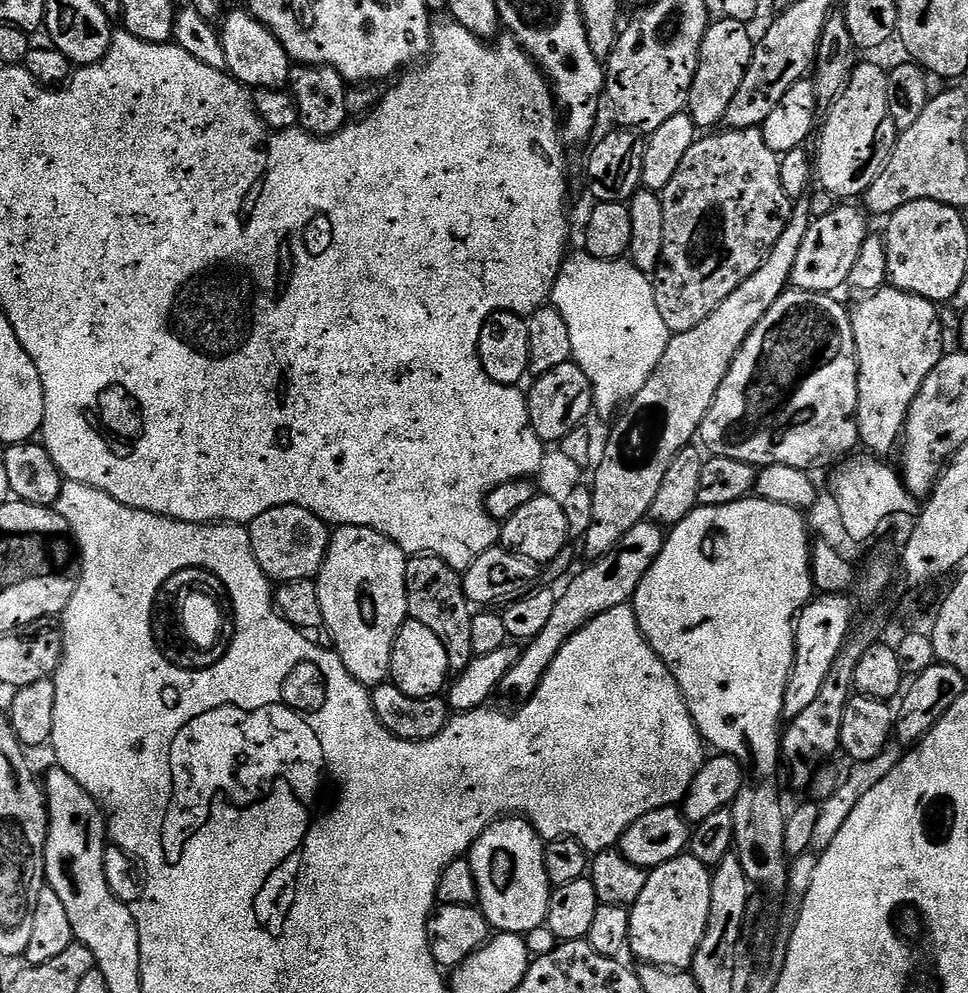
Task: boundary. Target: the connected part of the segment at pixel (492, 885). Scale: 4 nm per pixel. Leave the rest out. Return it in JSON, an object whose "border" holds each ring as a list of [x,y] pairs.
{"border":[[[516,814],[495,820],[474,842],[472,851],[468,853],[466,859],[468,865],[474,870],[474,878],[480,895],[478,907],[497,933],[525,934],[534,930],[535,927],[546,924],[548,903],[552,897],[553,887],[548,883],[546,874],[545,847],[545,841],[538,835],[535,828],[528,823],[527,819]]]}

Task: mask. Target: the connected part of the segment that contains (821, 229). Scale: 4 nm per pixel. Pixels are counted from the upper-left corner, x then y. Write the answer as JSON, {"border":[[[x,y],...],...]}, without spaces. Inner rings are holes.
{"border":[[[841,203],[834,210],[830,210],[830,214],[813,219],[812,225],[806,230],[806,238],[802,238],[798,258],[794,258],[790,281],[793,289],[836,294],[840,287],[848,284],[850,270],[854,270],[854,262],[858,262],[858,253],[862,250],[862,242],[866,242],[870,235],[869,217],[865,209],[860,206],[855,208],[852,204],[855,203]]]}

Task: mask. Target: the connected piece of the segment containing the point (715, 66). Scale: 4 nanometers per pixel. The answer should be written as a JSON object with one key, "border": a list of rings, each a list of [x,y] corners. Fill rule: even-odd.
{"border":[[[727,18],[719,19],[713,19],[708,25],[700,51],[701,62],[694,74],[694,82],[688,95],[686,111],[700,130],[715,129],[723,121],[734,94],[738,94],[738,86],[742,86],[742,78],[746,78],[754,47],[754,36],[748,33],[749,25]],[[719,52],[728,60],[719,60],[716,57]]]}

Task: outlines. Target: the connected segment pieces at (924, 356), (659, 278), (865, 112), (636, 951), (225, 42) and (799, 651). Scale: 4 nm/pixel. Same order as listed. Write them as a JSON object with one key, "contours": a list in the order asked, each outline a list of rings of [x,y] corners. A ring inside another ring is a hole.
{"contours":[[[[891,286],[879,288],[877,292],[865,295],[864,300],[855,309],[851,309],[852,329],[854,330],[854,346],[856,347],[856,357],[858,358],[858,410],[856,411],[856,421],[858,422],[858,434],[860,435],[860,444],[863,445],[869,453],[875,454],[881,458],[888,458],[892,451],[897,451],[898,445],[901,443],[904,434],[904,423],[908,421],[908,411],[914,402],[914,398],[922,390],[922,386],[926,382],[926,378],[930,378],[930,374],[938,366],[938,362],[946,355],[946,347],[944,348],[944,328],[940,325],[940,312],[933,301],[915,296],[909,292],[903,292]]],[[[760,128],[716,130],[711,134],[701,135],[694,142],[694,146],[690,146],[690,150],[686,150],[686,158],[682,158],[682,163],[679,164],[674,178],[670,178],[670,182],[665,186],[663,192],[659,193],[662,202],[662,226],[666,230],[666,238],[662,246],[660,266],[654,273],[654,287],[658,314],[662,314],[662,322],[666,322],[669,333],[694,330],[694,326],[706,322],[706,318],[710,318],[710,314],[714,314],[714,310],[718,310],[718,306],[722,306],[722,302],[726,302],[726,298],[730,298],[730,294],[734,294],[734,290],[738,290],[738,286],[742,286],[742,282],[746,282],[746,278],[750,278],[750,274],[754,274],[754,270],[763,266],[770,250],[774,250],[774,242],[778,242],[778,238],[782,238],[782,230],[786,230],[788,220],[792,217],[794,202],[788,197],[786,190],[782,190],[780,157],[781,153],[770,150],[770,146],[766,146],[766,138]]],[[[857,63],[850,82],[840,97],[832,101],[827,112],[828,117],[825,120],[823,117],[818,132],[820,145],[816,152],[814,148],[815,179],[823,191],[837,198],[863,197],[874,178],[882,174],[898,135],[896,123],[890,114],[890,86],[886,68],[880,64]]],[[[685,854],[674,858],[670,862],[666,862],[662,866],[651,869],[648,872],[648,881],[646,886],[642,889],[642,895],[638,897],[638,902],[630,905],[630,938],[628,939],[628,946],[631,955],[637,956],[637,961],[651,964],[658,968],[666,968],[669,970],[688,970],[691,969],[694,962],[694,954],[698,950],[698,946],[702,942],[702,938],[706,934],[706,926],[710,922],[710,886],[712,885],[712,872],[709,865],[698,862],[698,858],[694,858],[691,854]]],[[[243,10],[244,12],[232,12],[224,20],[224,25],[219,25],[218,31],[220,41],[228,55],[227,71],[232,77],[249,89],[257,88],[284,88],[289,83],[294,61],[286,54],[286,50],[282,46],[282,42],[278,42],[278,38],[274,38],[274,34],[266,25],[257,20],[252,15],[251,11]]],[[[820,594],[809,600],[808,605],[800,611],[796,618],[796,657],[792,663],[792,676],[786,686],[784,699],[784,720],[791,722],[795,716],[802,714],[818,690],[822,690],[822,681],[830,674],[830,666],[834,666],[834,658],[842,650],[849,632],[854,627],[852,620],[852,604],[844,594]]]]}

